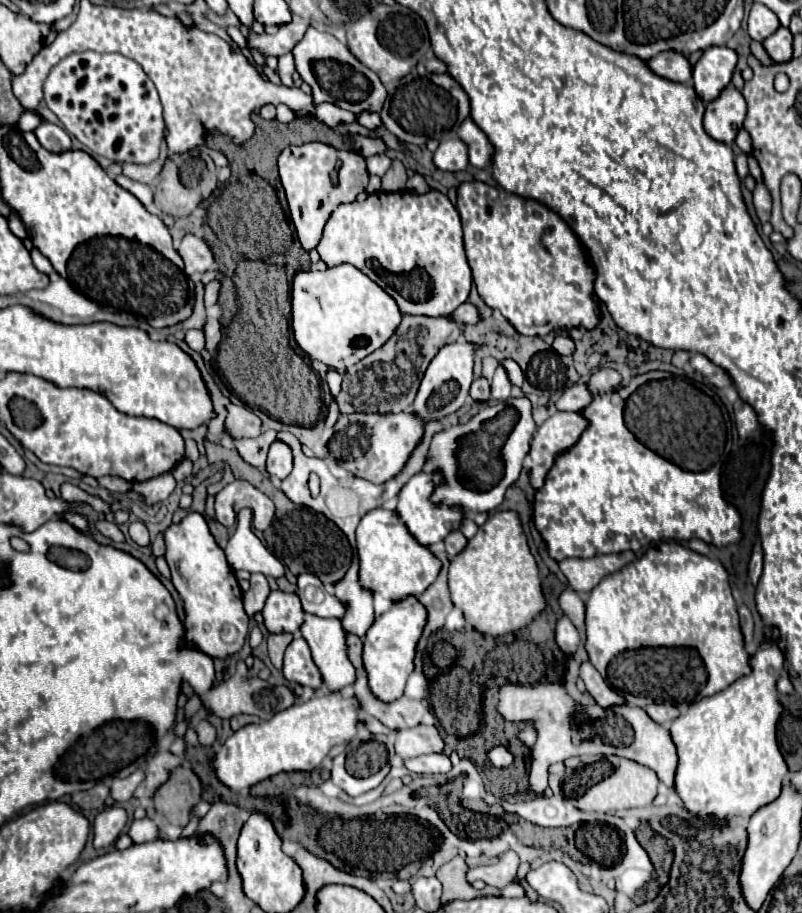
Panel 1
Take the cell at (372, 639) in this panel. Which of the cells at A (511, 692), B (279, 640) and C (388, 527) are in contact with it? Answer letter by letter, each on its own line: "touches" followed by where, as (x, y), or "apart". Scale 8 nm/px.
A: apart
B: apart
C: touches (406, 599)

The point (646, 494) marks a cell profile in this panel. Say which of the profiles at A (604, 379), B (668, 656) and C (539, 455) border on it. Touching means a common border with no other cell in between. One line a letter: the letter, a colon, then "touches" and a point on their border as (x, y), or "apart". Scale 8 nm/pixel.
A: touches (606, 391)
B: touches (661, 541)
C: touches (567, 448)

